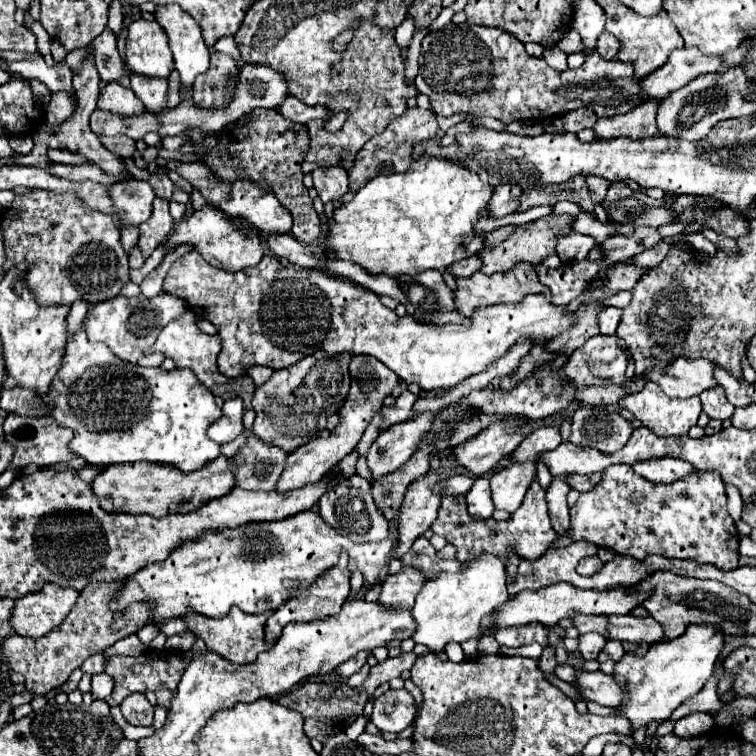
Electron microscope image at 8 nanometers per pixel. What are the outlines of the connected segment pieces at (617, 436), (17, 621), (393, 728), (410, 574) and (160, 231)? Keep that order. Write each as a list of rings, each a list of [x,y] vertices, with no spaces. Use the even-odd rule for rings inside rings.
[[[582,405],[572,417],[572,435],[574,445],[594,447],[602,453],[614,453],[626,445],[634,433],[630,421],[618,413],[608,413],[606,407]]]
[[[48,583],[38,593],[30,593],[16,601],[10,623],[18,635],[38,639],[58,627],[76,601],[76,589]]]
[[[386,691],[384,695],[374,699],[374,711],[370,721],[380,729],[380,731],[390,731],[390,733],[400,733],[414,721],[416,717],[416,699],[406,691]]]
[[[404,565],[398,573],[386,575],[386,579],[382,581],[380,603],[388,605],[388,607],[390,605],[400,605],[404,609],[412,609],[414,599],[416,599],[418,591],[422,589],[422,585],[424,585],[424,573],[416,567]]]
[[[156,197],[152,217],[140,225],[138,247],[140,247],[142,255],[148,257],[158,245],[162,245],[168,239],[168,235],[172,233],[172,229],[174,229],[174,221],[168,213],[168,201]]]

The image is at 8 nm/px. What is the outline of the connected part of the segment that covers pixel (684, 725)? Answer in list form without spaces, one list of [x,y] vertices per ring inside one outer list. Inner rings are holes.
[[[690,713],[676,721],[674,733],[678,737],[696,737],[702,733],[708,733],[714,727],[714,717],[710,713]]]

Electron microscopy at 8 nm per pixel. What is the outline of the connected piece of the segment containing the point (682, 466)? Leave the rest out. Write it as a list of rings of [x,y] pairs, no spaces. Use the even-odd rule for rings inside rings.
[[[662,457],[656,461],[650,459],[650,461],[642,461],[642,463],[634,463],[632,469],[652,483],[674,483],[696,471],[694,465],[690,465],[688,461],[674,459],[674,457]]]

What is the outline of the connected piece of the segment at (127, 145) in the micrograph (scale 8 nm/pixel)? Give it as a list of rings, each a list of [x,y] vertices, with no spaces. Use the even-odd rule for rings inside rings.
[[[118,135],[118,137],[100,137],[100,143],[110,149],[114,155],[122,157],[122,159],[132,159],[136,155],[136,141],[126,137],[126,135]]]

